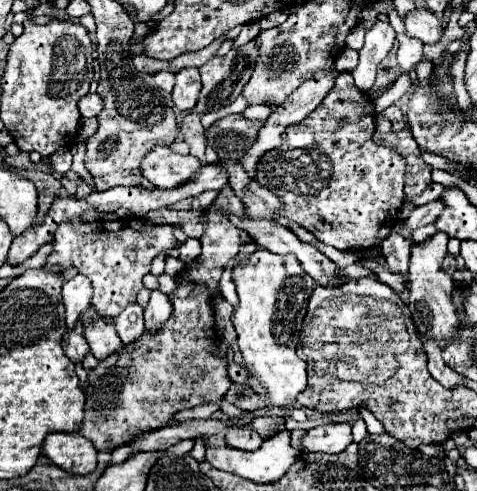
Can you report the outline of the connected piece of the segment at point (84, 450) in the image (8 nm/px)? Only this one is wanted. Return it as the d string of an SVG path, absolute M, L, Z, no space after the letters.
M52 433L44 439L42 449L54 465L76 475L96 469L96 447L80 433Z

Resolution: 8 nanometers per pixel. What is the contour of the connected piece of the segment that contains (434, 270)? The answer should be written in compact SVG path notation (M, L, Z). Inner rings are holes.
M438 231L434 237L430 237L424 243L412 245L412 257L410 257L410 295L408 295L408 307L412 311L412 319L416 323L418 331L428 331L440 347L452 339L452 331L458 327L456 309L452 305L452 289L454 281L450 275L442 271L442 261L446 257L446 243L448 235Z

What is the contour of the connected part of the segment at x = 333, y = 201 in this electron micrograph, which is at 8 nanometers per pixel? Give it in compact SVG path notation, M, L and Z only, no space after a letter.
M338 73L332 91L324 101L300 123L288 127L284 143L276 151L268 151L260 159L256 181L268 187L286 205L284 217L308 229L318 241L342 251L368 251L382 245L398 223L400 207L404 203L404 169L406 161L392 149L378 147L372 141L376 131L374 103L354 85L352 73Z

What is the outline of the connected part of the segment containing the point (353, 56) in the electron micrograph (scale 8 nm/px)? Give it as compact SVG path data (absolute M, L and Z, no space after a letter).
M346 47L346 49L342 49L342 51L340 51L340 55L336 57L334 67L338 67L340 71L352 71L352 69L358 65L358 61L360 61L360 57L358 57L358 55L360 55L358 51L354 51L354 49Z

